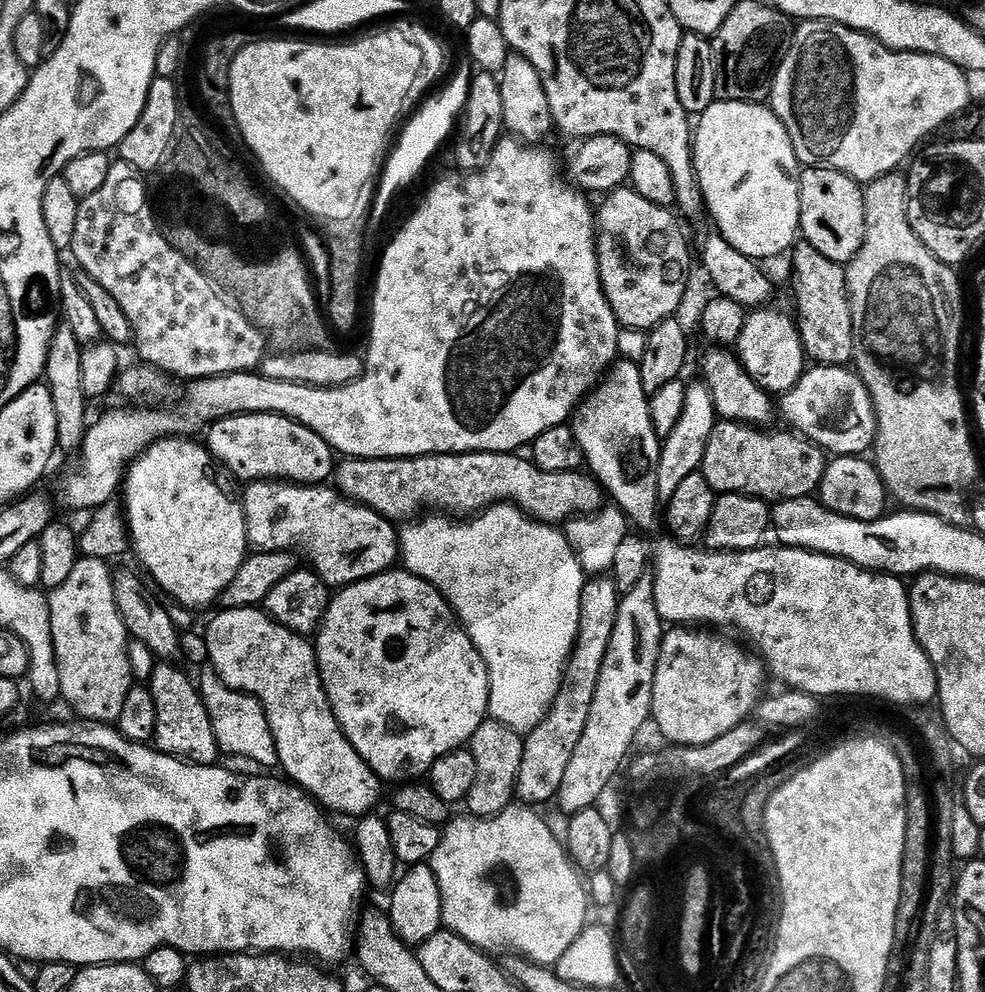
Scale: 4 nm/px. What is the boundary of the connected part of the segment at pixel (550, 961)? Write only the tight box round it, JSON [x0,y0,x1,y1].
[430,806,590,966]

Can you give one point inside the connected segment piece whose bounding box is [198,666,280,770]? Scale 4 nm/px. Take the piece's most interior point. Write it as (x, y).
(239, 722)

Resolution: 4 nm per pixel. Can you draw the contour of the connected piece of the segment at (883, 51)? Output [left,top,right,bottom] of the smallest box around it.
[770,20,968,186]

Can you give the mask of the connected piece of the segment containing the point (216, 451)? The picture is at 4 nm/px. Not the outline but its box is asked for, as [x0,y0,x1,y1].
[207,414,334,486]

